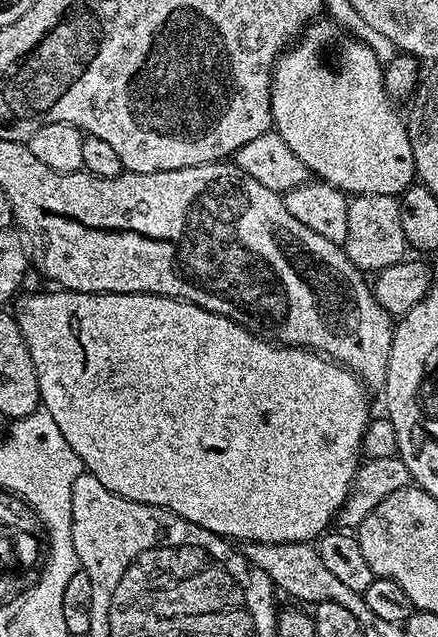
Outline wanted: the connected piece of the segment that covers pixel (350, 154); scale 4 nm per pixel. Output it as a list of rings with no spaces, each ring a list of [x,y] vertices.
[[[319,18],[307,25],[301,35],[288,47],[287,51],[280,56],[275,64],[275,74],[271,77],[271,119],[274,131],[285,138],[285,143],[301,162],[305,162],[308,171],[315,175],[320,181],[332,184],[342,192],[357,196],[368,196],[369,194],[385,194],[396,198],[402,196],[403,191],[410,184],[416,183],[417,173],[413,162],[413,150],[411,149],[411,136],[406,127],[399,124],[399,112],[395,109],[396,101],[390,92],[387,91],[387,77],[385,75],[385,64],[380,56],[370,49],[365,42],[359,41],[357,37],[351,36],[341,25],[335,23],[330,18]]]

